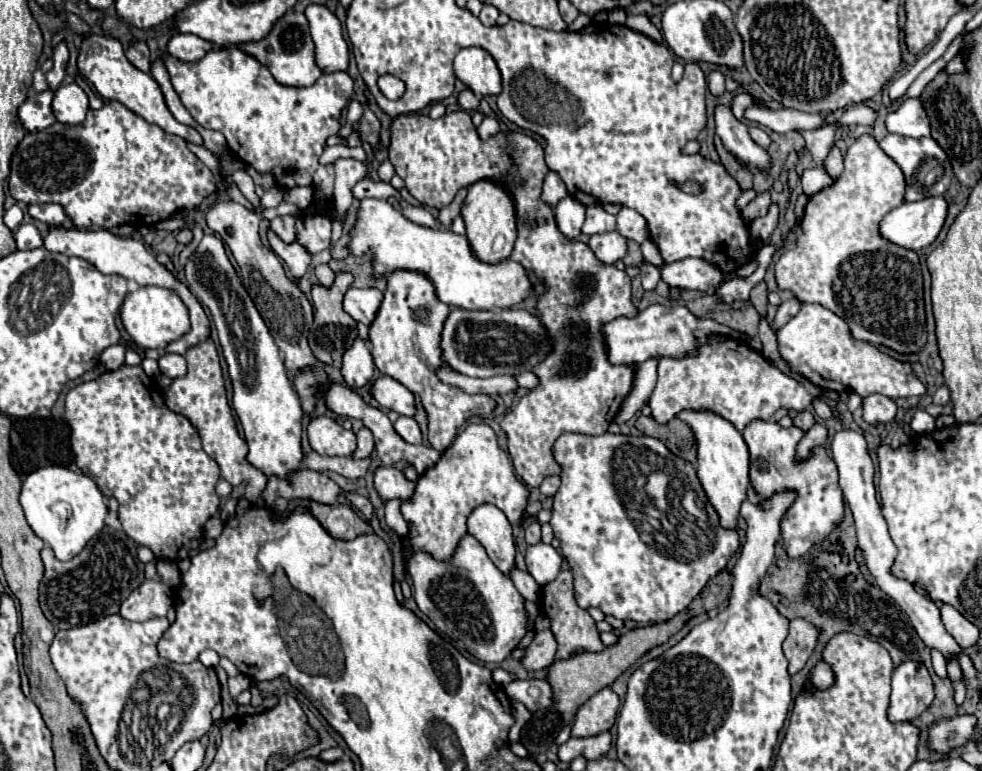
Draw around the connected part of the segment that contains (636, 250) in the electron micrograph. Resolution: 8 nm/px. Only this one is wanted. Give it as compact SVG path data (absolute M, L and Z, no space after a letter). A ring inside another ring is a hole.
M628 240L627 246L627 255L623 258L623 262L626 266L628 266L629 263L642 262L644 260L638 243L633 240Z

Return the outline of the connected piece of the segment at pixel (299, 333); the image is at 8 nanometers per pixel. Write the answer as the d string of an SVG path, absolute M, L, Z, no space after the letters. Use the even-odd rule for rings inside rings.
M223 201L223 203L217 203L215 207L211 207L211 211L207 213L207 225L231 249L231 253L239 265L239 277L241 277L243 285L247 287L247 293L251 295L259 315L267 323L275 345L283 351L285 367L293 375L293 385L301 399L303 411L307 415L311 415L311 411L317 405L317 397L315 397L317 385L321 381L325 381L325 377L327 377L323 371L323 365L311 355L311 349L307 345L307 331L313 323L313 307L311 307L309 299L305 297L305 293L299 289L299 285L291 277L287 277L279 257L269 247L265 247L259 239L259 223L262 219L272 220L275 217L289 214L298 217L301 210L294 204L282 201L278 207L265 209L259 215L255 211L245 209L243 205L239 205L235 201ZM301 367L311 367L311 371L301 373Z

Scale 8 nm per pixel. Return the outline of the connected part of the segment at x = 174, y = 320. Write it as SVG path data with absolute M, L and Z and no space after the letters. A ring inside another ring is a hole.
M155 285L139 287L137 291L127 293L121 309L121 321L127 333L131 335L131 339L141 349L163 349L167 347L167 343L173 343L175 339L179 339L179 335L183 335L187 327L191 327L189 311L187 307L183 307L183 301L179 299L179 295L175 295L175 291L167 291L165 287L155 287Z

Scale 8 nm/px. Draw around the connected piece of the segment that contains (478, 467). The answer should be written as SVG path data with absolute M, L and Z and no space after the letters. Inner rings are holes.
M485 423L469 425L463 433L459 433L455 437L453 445L441 455L437 465L429 467L419 477L415 495L411 495L411 499L407 499L407 503L401 505L403 519L409 523L409 531L403 537L403 541L411 547L411 555L415 555L415 551L427 551L429 555L435 555L435 559L447 561L455 553L459 539L463 539L463 535L469 533L467 531L467 515L471 515L471 511L475 507L479 507L483 503L491 503L491 505L503 509L507 519L513 525L521 525L527 519L527 513L525 513L527 501L529 501L529 487L525 483L521 483L521 479L515 475L513 463L511 463L509 455L499 447L495 431Z

